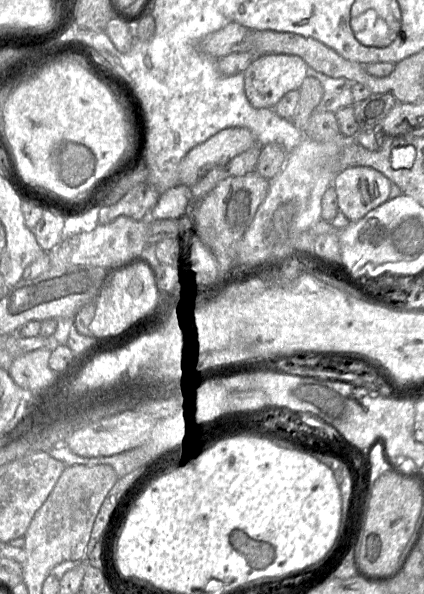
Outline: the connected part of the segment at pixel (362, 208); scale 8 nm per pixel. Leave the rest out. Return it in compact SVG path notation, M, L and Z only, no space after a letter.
M355 166L337 174L332 186L337 194L339 211L349 219L350 223L353 223L390 199L392 182L371 167Z

